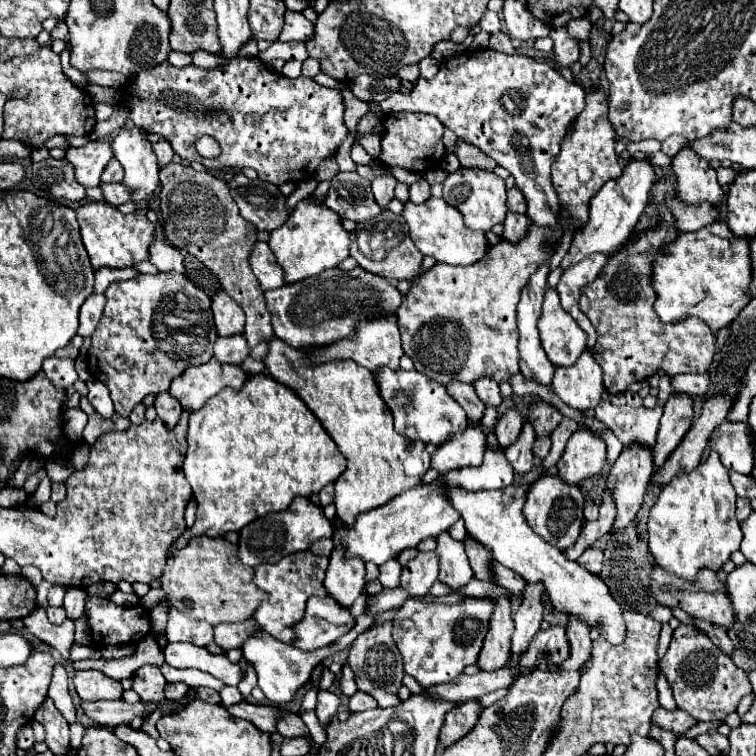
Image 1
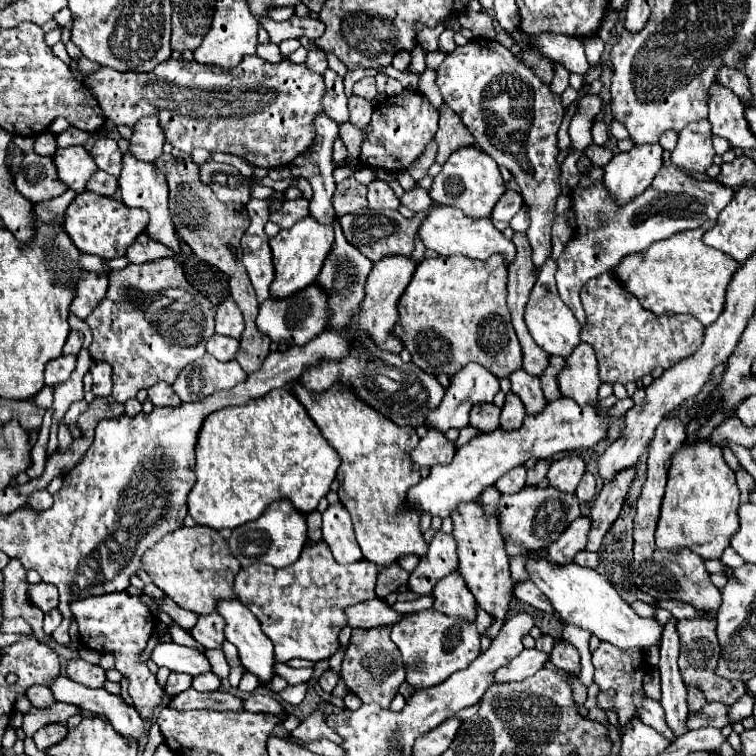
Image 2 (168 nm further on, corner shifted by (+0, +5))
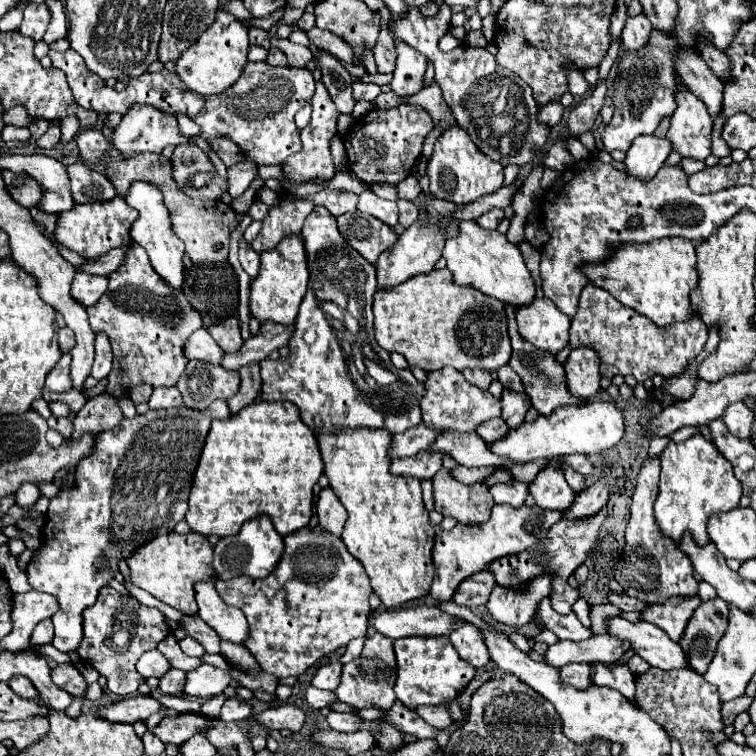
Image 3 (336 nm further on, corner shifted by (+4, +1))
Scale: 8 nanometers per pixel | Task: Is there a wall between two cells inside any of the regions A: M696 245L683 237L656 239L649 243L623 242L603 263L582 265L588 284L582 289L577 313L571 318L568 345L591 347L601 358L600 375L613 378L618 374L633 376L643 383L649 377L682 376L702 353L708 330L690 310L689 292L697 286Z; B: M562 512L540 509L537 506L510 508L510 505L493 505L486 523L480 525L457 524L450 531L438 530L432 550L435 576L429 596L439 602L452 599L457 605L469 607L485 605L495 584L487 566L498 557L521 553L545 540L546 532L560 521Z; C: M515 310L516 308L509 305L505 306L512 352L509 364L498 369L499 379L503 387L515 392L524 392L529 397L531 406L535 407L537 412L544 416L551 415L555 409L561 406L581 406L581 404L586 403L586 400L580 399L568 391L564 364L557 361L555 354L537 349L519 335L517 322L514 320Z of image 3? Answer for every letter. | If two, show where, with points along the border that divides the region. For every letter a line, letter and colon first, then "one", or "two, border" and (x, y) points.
A: two, border (588, 283), (604, 288), (623, 304), (644, 314), (660, 327), (693, 317)
B: two, border (485, 568), (466, 578), (456, 588), (452, 598)
C: two, border (509, 364), (510, 368), (522, 382), (524, 391)

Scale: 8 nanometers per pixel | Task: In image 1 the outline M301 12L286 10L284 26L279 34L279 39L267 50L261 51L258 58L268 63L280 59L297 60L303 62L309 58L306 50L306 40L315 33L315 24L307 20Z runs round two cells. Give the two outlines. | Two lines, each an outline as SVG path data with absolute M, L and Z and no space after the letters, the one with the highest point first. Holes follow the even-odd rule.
M286 10L284 15L284 26L279 34L281 42L306 42L307 38L315 33L315 24L307 20L301 12Z
M276 40L267 50L261 51L258 54L258 58L265 63L276 59L284 60L285 62L287 60L303 62L309 58L309 53L306 50L306 42L281 42L280 40Z

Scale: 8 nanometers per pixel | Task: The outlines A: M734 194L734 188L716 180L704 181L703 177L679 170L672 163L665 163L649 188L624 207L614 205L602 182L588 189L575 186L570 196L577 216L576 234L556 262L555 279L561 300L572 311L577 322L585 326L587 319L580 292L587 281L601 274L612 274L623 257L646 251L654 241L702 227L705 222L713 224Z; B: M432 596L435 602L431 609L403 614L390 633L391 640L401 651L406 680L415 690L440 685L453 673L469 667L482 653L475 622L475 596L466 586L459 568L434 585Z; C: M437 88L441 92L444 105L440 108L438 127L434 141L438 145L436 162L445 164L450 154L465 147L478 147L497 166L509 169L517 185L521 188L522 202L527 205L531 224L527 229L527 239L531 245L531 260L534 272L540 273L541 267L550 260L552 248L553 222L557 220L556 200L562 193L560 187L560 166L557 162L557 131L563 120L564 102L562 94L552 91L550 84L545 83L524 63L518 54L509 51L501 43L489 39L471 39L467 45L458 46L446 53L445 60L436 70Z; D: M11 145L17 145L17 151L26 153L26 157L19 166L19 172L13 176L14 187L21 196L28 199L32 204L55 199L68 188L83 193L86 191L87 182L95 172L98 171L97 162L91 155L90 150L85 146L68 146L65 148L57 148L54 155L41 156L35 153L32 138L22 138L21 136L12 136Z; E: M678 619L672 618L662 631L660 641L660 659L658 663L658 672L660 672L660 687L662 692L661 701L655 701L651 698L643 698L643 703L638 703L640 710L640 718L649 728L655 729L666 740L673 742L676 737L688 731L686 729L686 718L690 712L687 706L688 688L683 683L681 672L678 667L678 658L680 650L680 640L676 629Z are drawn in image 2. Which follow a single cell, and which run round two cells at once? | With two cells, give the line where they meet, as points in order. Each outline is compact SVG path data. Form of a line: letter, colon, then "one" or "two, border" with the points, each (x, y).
A: one
B: two, border (431, 608), (450, 615), (459, 615), (466, 619), (474, 620)
C: two, border (444, 104), (460, 118), (478, 146)
D: two, border (52, 155), (56, 173), (60, 180), (68, 187)
E: two, border (660, 702), (668, 726), (676, 736)

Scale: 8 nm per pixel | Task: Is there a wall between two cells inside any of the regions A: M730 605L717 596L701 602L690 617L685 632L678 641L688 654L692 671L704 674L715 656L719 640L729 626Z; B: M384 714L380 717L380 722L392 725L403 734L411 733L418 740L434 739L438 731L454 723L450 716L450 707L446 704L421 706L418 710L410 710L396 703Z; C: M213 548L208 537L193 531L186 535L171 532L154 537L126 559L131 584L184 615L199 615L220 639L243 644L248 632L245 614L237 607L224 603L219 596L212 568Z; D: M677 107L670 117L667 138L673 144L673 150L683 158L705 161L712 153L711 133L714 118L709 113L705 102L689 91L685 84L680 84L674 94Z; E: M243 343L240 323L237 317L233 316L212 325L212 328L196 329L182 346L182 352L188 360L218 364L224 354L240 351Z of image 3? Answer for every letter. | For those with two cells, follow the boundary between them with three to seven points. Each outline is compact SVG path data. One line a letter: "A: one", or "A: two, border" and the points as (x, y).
A: one
B: two, border (416, 710), (428, 724), (439, 730)
C: two, border (214, 577), (199, 580), (193, 586), (197, 613)
D: one
E: two, border (208, 328), (209, 335), (224, 353)

